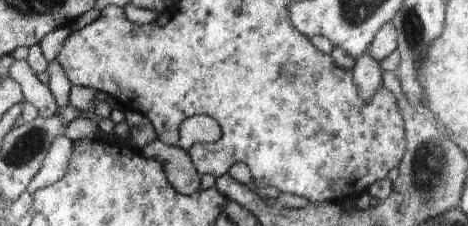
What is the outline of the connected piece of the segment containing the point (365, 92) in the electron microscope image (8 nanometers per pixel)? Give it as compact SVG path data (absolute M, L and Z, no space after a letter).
M369 51L355 61L351 70L353 81L358 87L358 94L367 102L382 86L384 76L382 66L370 55Z

